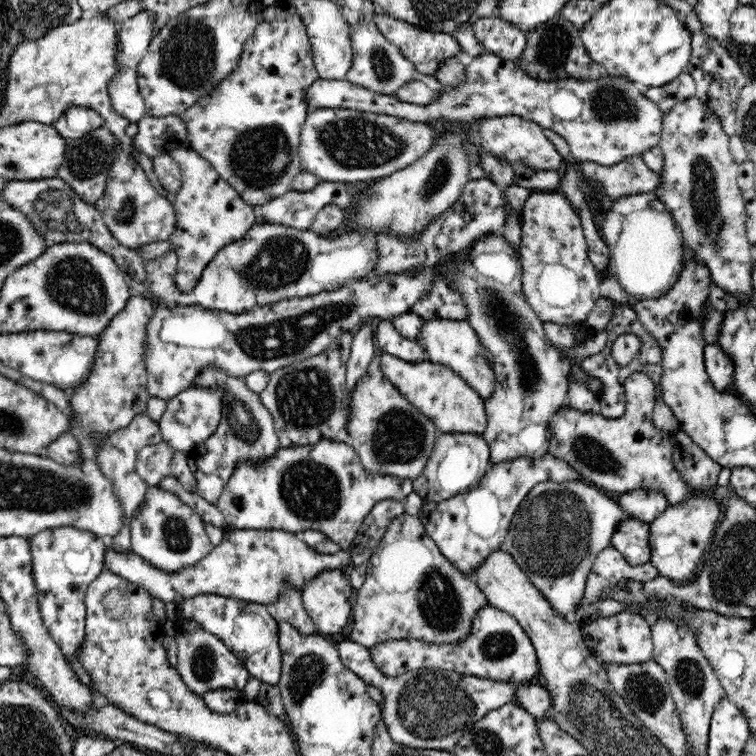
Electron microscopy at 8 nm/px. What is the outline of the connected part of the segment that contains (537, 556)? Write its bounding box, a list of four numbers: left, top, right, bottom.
[501,480,628,618]

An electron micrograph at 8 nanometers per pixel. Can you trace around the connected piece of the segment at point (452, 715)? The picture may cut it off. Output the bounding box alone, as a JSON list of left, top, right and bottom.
[337,640,516,752]

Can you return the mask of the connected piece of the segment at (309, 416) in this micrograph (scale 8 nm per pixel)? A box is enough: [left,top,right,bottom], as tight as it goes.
[259,332,352,447]

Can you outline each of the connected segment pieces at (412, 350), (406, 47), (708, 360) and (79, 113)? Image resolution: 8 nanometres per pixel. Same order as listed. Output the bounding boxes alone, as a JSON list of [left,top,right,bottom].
[[374,320,424,363],[372,9,461,76],[704,345,735,392],[53,106,104,140]]

